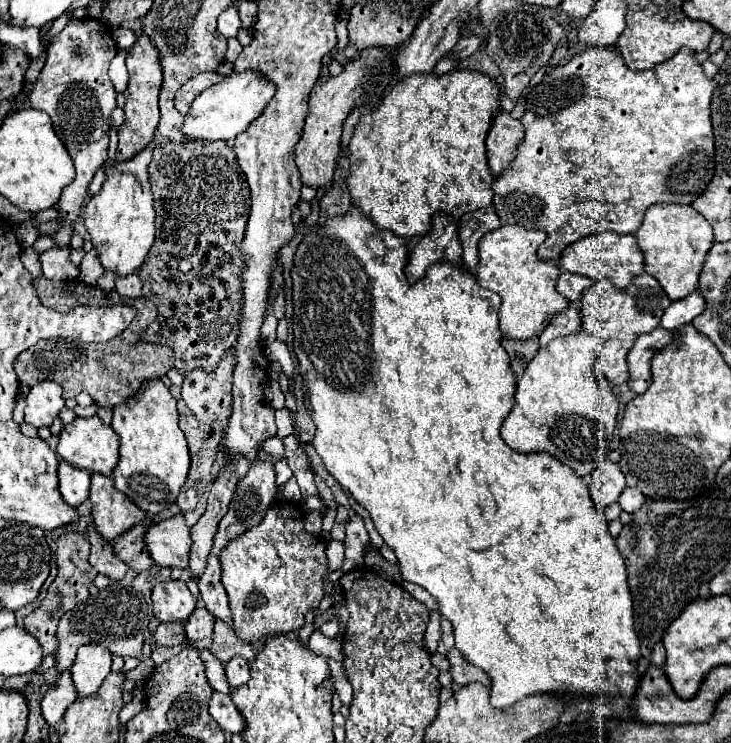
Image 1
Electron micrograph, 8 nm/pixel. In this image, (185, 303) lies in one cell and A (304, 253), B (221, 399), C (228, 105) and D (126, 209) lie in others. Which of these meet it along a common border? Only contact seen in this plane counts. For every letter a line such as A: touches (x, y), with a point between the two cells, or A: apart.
A: apart
B: touches (215, 367)
C: touches (209, 140)
D: touches (153, 206)

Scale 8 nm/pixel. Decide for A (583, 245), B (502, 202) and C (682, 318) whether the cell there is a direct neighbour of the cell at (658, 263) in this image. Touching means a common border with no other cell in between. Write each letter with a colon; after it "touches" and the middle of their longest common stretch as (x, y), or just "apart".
A: touches (641, 251)
B: touches (656, 204)
C: touches (684, 296)

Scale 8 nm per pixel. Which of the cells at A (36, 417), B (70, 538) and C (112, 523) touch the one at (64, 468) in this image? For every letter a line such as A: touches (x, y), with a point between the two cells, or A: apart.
A: apart
B: apart
C: touches (89, 486)

